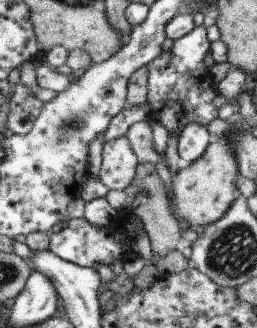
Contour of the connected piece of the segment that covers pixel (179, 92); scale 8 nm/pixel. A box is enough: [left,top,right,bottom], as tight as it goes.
[148,27,218,136]

